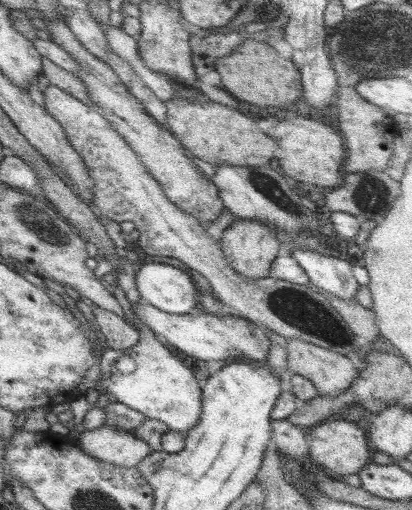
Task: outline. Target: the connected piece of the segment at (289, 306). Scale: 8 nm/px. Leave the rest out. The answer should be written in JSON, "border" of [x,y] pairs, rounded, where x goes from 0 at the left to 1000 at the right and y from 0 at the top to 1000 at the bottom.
{"border":[[[124,167],[104,180],[104,194],[107,214],[148,245],[172,288],[214,327],[228,359],[226,398],[235,414],[269,433],[318,433],[333,453],[362,453],[362,473],[333,473],[357,500],[434,508],[507,551],[541,600],[646,649],[694,665],[728,665],[833,698],[864,688],[857,667],[867,659],[789,576],[750,559],[721,559],[653,541],[595,551],[570,535],[544,506],[534,475],[502,455],[502,445],[405,390],[396,369],[362,343],[335,304],[243,220]]]}

